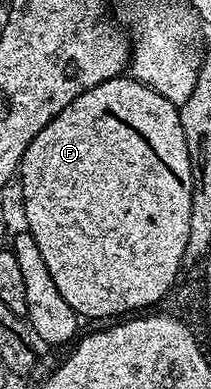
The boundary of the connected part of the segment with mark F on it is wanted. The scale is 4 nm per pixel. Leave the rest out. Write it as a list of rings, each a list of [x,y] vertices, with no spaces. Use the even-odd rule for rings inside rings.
[[[122,75],[120,77],[112,77],[103,83],[99,83],[95,87],[91,87],[91,91],[83,91],[83,95],[79,95],[71,103],[67,103],[67,107],[63,107],[63,111],[59,111],[59,115],[55,115],[55,119],[51,119],[51,123],[47,123],[47,127],[43,127],[43,131],[39,131],[39,135],[35,135],[31,139],[31,143],[27,147],[27,151],[21,156],[21,168],[19,170],[19,182],[21,181],[21,201],[25,204],[25,225],[24,228],[35,239],[35,244],[39,247],[39,251],[43,254],[43,259],[47,263],[47,271],[51,271],[51,279],[55,279],[55,287],[59,287],[59,295],[63,295],[63,299],[67,299],[67,303],[82,318],[85,317],[113,317],[109,319],[117,319],[122,315],[132,314],[134,311],[145,311],[148,305],[156,306],[165,298],[167,291],[178,284],[179,277],[177,272],[183,269],[185,260],[185,248],[187,247],[187,239],[189,238],[189,228],[191,227],[191,203],[193,202],[193,176],[191,175],[191,159],[187,151],[187,139],[183,135],[183,123],[181,122],[181,111],[178,106],[171,103],[171,99],[163,99],[163,95],[159,95],[159,91],[155,91],[151,87],[147,87],[142,81],[137,81],[132,75]]]

